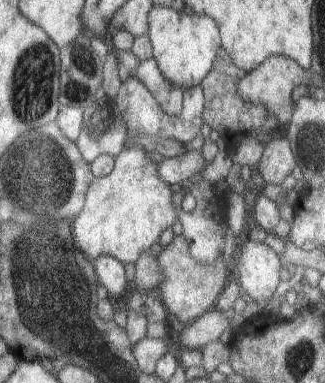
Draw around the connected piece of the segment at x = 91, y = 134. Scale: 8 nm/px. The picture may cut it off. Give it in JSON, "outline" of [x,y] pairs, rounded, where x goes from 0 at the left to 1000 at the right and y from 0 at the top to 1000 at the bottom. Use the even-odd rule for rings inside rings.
{"outline":[[[342,256],[292,261],[274,282],[262,282],[262,308],[262,339],[237,376],[280,428],[292,428],[317,402],[372,407],[391,392],[403,345],[385,308],[366,298],[360,266]]]}

